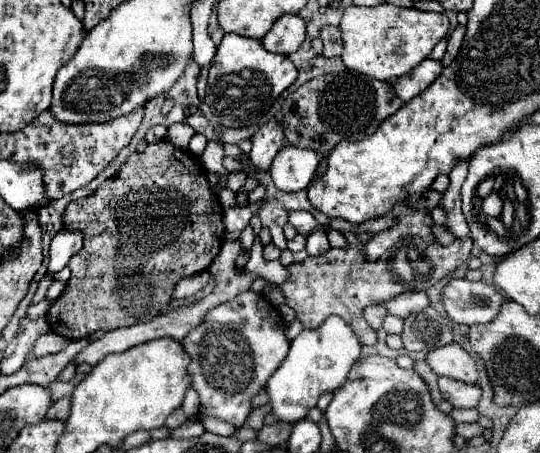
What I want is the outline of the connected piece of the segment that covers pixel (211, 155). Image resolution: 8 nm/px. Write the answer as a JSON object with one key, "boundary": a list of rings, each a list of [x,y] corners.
{"boundary":[[[207,143],[207,149],[203,151],[203,155],[201,155],[201,159],[203,159],[203,165],[205,165],[205,169],[209,171],[209,173],[219,173],[219,175],[225,175],[225,177],[229,177],[229,171],[225,169],[225,165],[223,165],[223,147],[219,145],[219,143]]]}

